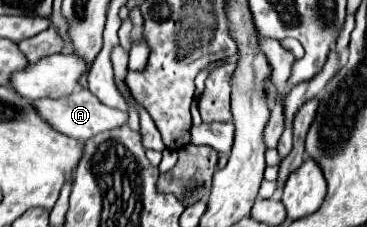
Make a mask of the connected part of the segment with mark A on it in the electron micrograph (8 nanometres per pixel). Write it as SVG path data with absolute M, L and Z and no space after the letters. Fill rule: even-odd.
M80 89L68 97L60 97L60 99L38 99L38 101L34 101L34 107L38 109L40 117L44 121L48 121L56 131L70 135L74 139L82 139L82 141L90 139L92 135L98 135L98 133L104 133L104 131L110 131L110 129L116 129L116 127L122 127L124 123L128 123L126 111L100 103L100 99L96 99L88 89Z

